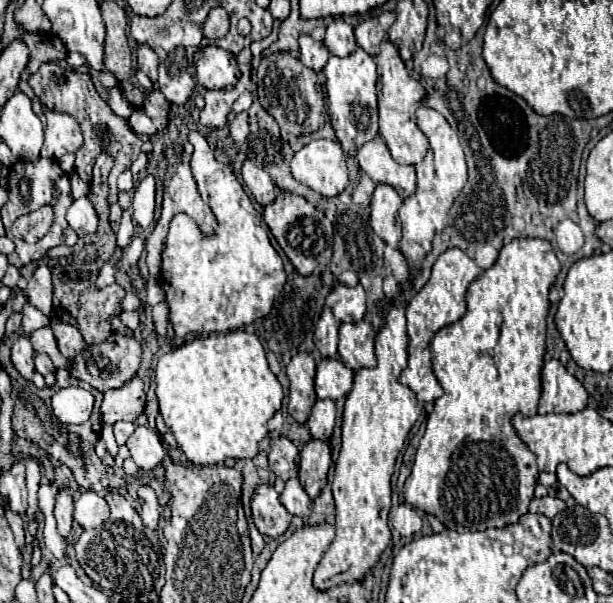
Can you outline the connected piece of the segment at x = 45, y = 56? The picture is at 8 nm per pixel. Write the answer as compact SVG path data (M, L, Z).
M49 32L49 34L23 36L23 40L27 42L29 50L31 50L31 58L29 58L27 68L25 68L23 74L21 74L18 87L21 88L25 94L29 94L29 98L31 98L31 102L33 102L33 112L35 112L37 116L43 116L43 106L41 106L39 98L35 96L33 88L27 84L27 80L29 80L31 74L35 74L35 72L39 70L39 66L41 66L43 62L51 62L53 58L65 58L65 56L67 56L67 50L65 50L63 42L61 42L55 34L51 34L51 32Z

